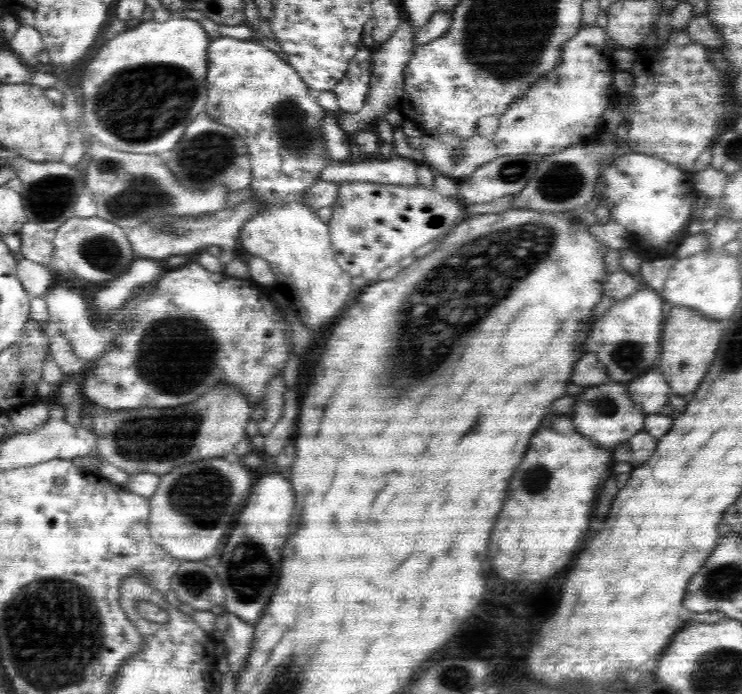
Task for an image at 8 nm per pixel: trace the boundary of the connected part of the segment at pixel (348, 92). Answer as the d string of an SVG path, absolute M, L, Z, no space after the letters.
M371 46L360 47L352 57L346 74L332 89L337 95L340 110L356 114L364 108L372 80L373 52Z

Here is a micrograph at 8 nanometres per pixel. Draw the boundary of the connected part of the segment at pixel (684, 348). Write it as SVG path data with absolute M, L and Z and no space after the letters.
M684 305L672 307L667 315L663 323L662 351L659 355L658 366L670 387L671 394L680 396L688 394L686 396L688 398L700 386L716 356L716 348L724 334L724 322L704 317L700 315L698 309L690 309Z

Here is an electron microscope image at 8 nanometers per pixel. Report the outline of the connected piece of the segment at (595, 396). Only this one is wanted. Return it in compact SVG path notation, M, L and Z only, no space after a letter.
M620 382L604 383L591 387L583 387L582 394L576 396L572 425L576 425L576 431L588 439L592 439L600 448L612 450L620 443L629 441L639 430L644 427L646 414L640 409L626 392L626 384Z

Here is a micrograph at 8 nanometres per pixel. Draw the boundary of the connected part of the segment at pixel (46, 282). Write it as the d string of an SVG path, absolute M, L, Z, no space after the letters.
M24 258L18 262L17 275L30 298L43 298L54 284L54 271L46 265Z

